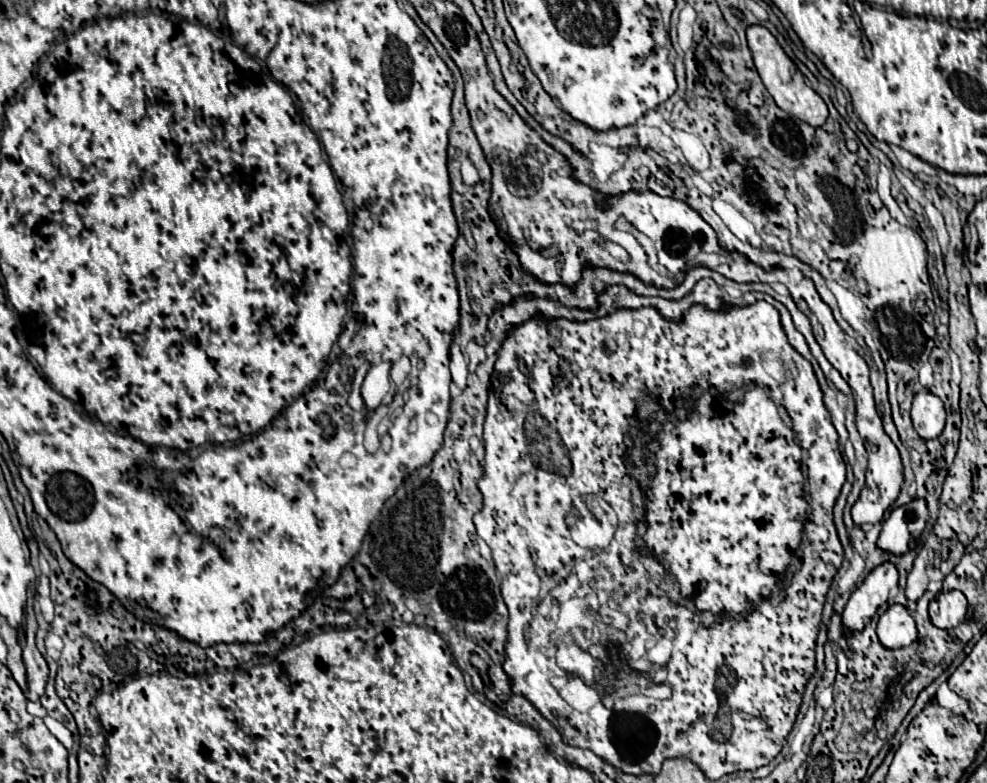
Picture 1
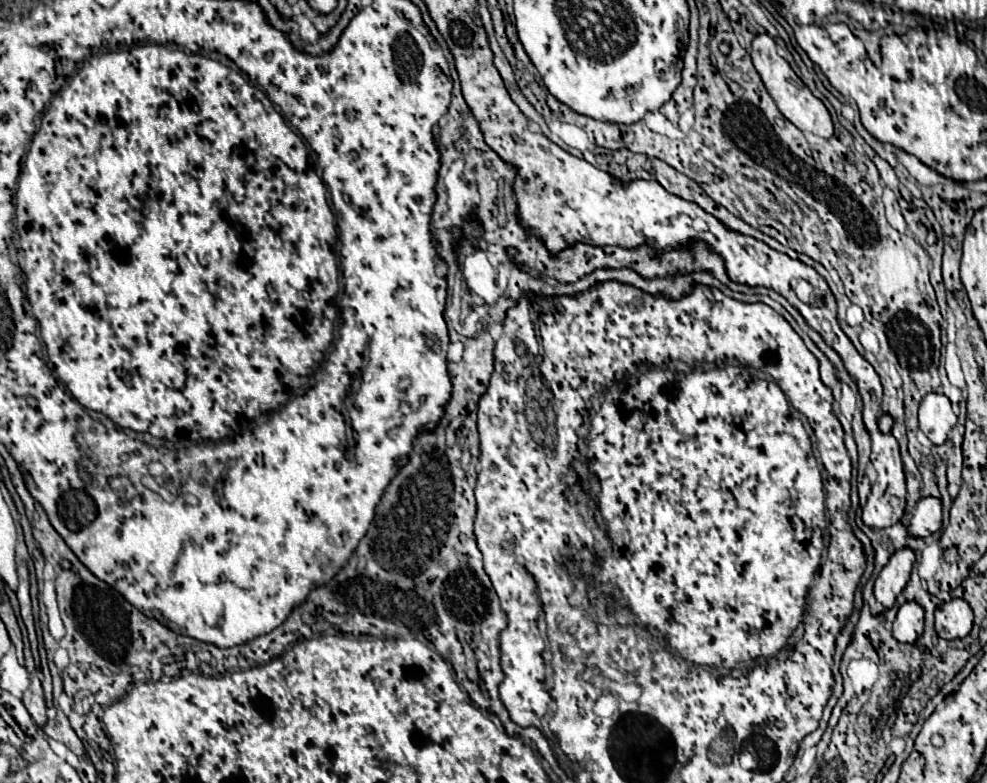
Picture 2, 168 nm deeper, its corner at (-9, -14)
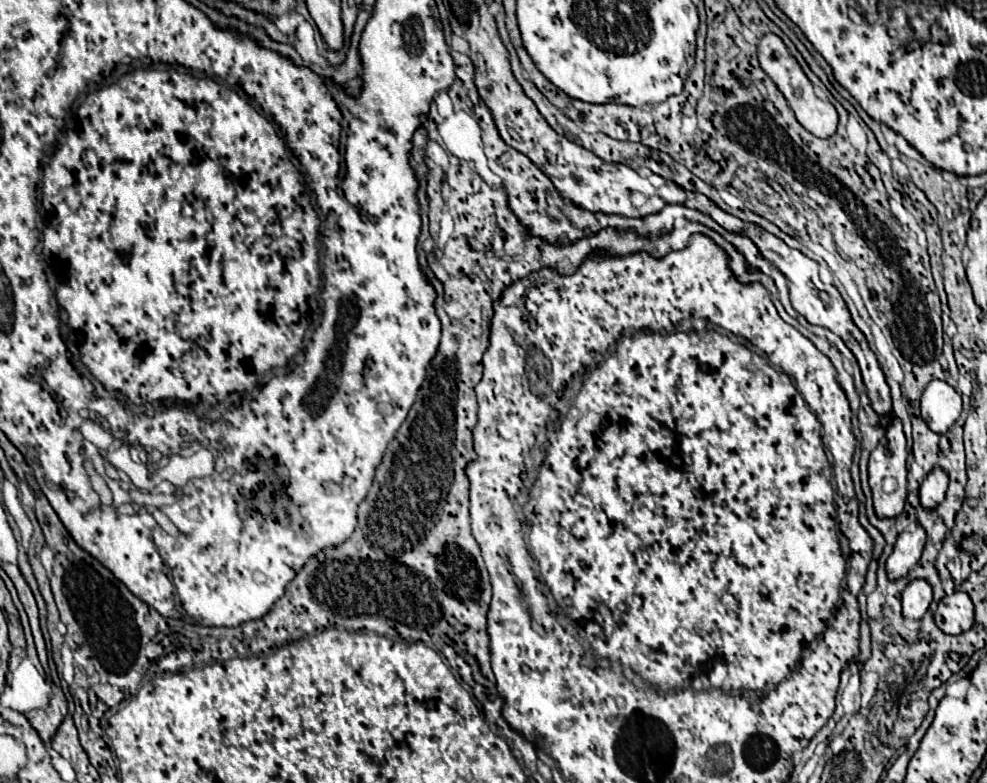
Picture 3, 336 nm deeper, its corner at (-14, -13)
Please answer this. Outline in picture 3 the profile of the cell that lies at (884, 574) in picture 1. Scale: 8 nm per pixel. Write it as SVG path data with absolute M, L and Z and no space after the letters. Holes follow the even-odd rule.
M918 527L914 533L900 533L892 555L886 561L886 573L890 581L906 577L908 571L918 563L926 543L926 533Z

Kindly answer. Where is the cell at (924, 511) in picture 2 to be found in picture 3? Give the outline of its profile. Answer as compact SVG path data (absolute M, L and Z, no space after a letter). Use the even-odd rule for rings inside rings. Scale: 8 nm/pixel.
M934 469L924 483L920 485L920 503L926 511L934 511L946 495L946 487L948 487L948 477L942 469Z

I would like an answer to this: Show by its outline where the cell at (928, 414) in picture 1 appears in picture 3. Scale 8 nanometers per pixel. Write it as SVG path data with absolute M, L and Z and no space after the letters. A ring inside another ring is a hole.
M930 381L922 395L922 419L938 435L946 433L962 413L960 395L946 381Z

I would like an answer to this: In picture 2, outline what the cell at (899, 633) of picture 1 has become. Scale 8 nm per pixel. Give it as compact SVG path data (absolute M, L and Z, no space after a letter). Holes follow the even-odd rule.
M905 602L893 622L893 636L899 642L913 644L923 634L923 608L917 602Z

